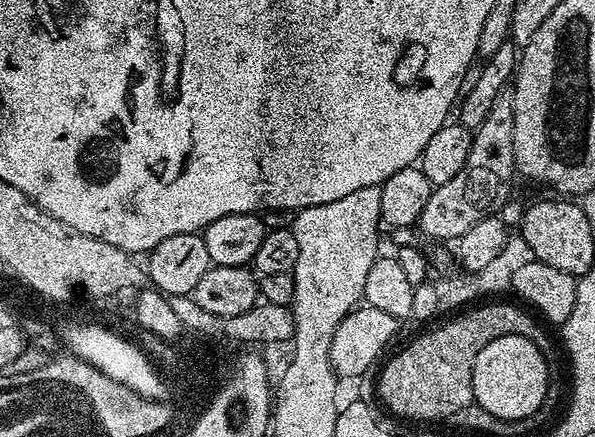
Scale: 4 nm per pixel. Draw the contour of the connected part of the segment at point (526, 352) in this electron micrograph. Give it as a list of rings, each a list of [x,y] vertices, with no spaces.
[[[507,335],[487,343],[475,359],[473,399],[491,415],[504,421],[518,421],[539,410],[547,395],[551,367],[535,343],[519,335]]]

